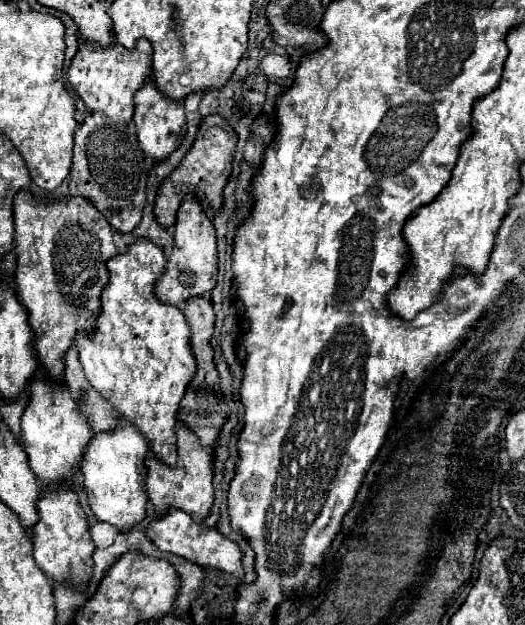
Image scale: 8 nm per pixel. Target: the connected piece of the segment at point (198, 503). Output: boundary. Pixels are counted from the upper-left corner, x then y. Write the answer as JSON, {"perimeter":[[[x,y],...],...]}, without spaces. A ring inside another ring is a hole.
{"perimeter":[[[175,424],[175,434],[177,434],[177,466],[171,468],[163,462],[157,462],[157,456],[153,452],[147,454],[145,466],[147,466],[147,496],[153,502],[155,510],[163,514],[167,508],[175,506],[183,512],[187,512],[193,520],[203,522],[209,516],[211,504],[213,504],[213,470],[211,470],[211,460],[213,454],[201,446],[193,430],[189,430],[185,424]]]}

